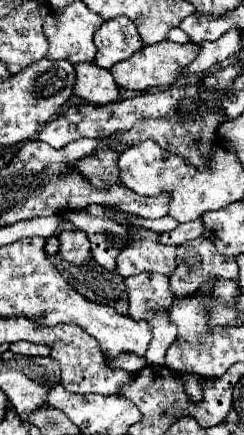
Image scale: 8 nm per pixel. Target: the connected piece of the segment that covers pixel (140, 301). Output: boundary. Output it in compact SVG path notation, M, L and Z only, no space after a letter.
M139 273L133 277L125 279L127 283L127 299L129 299L129 315L135 321L149 321L149 325L153 327L153 341L147 349L147 363L149 365L165 365L165 353L171 347L173 339L177 339L177 327L173 327L173 323L169 323L169 315L165 315L165 311L169 311L171 307L171 299L173 293L169 289L169 277L161 275L161 273Z

